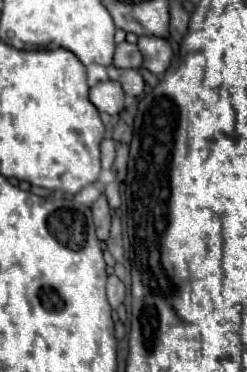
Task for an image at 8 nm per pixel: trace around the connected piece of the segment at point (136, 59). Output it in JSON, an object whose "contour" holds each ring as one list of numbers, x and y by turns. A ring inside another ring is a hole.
{"contour":[[129,42,117,44,113,66,117,66,117,68,141,68,141,62,143,62,143,58,141,58,137,44,129,44]]}

